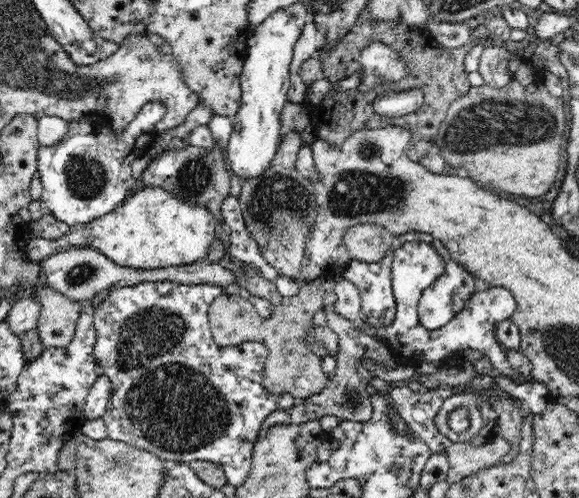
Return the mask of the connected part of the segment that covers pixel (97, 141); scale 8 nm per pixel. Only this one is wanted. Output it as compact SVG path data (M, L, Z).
M150 101L138 112L136 119L128 124L122 135L114 135L106 123L95 120L73 121L69 123L66 137L54 147L41 147L38 152L37 172L43 185L41 196L43 206L65 225L65 227L82 226L104 216L118 208L135 186L132 175L132 161L150 148L156 138L155 126L163 120L167 109L160 101Z

